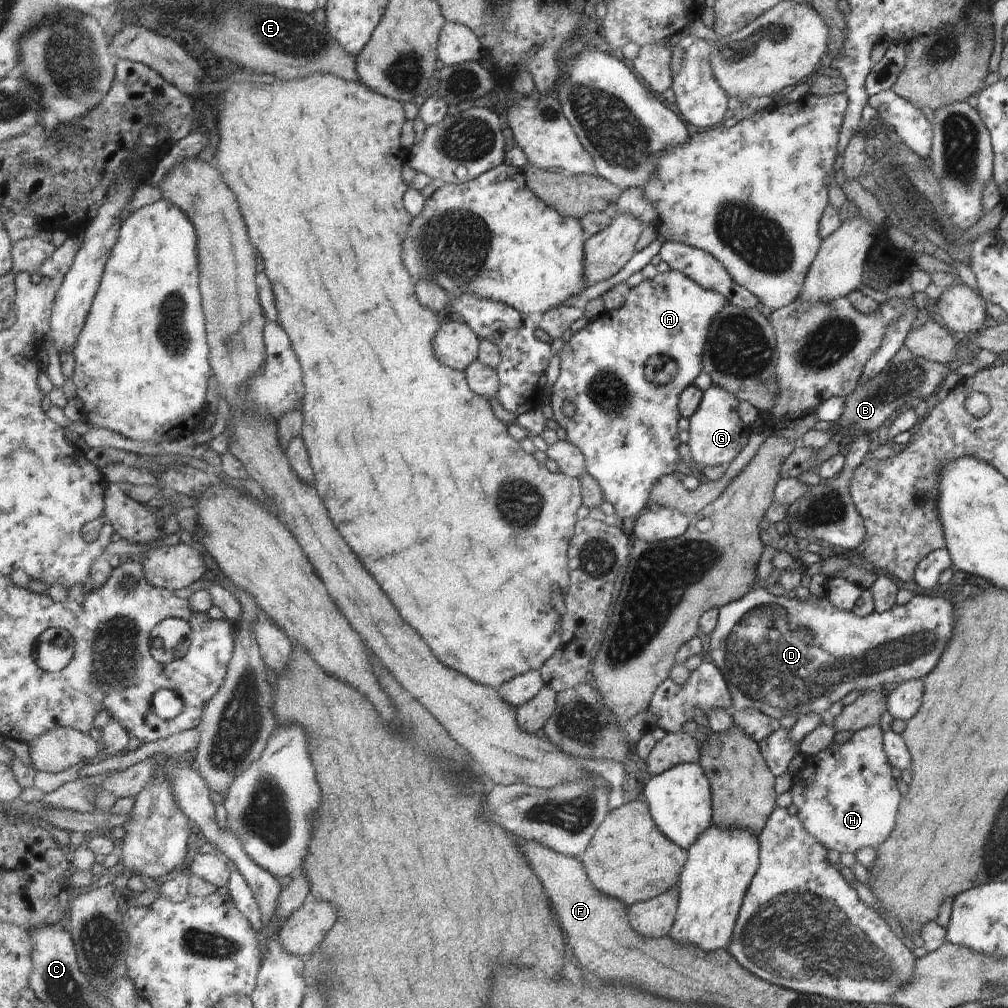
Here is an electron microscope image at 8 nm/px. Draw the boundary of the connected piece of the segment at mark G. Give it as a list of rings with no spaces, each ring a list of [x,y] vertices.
[[[713,385],[703,392],[703,398],[696,413],[690,420],[690,460],[692,473],[699,475],[706,468],[729,465],[748,444],[752,427],[747,427],[738,415],[739,401],[724,388]]]

